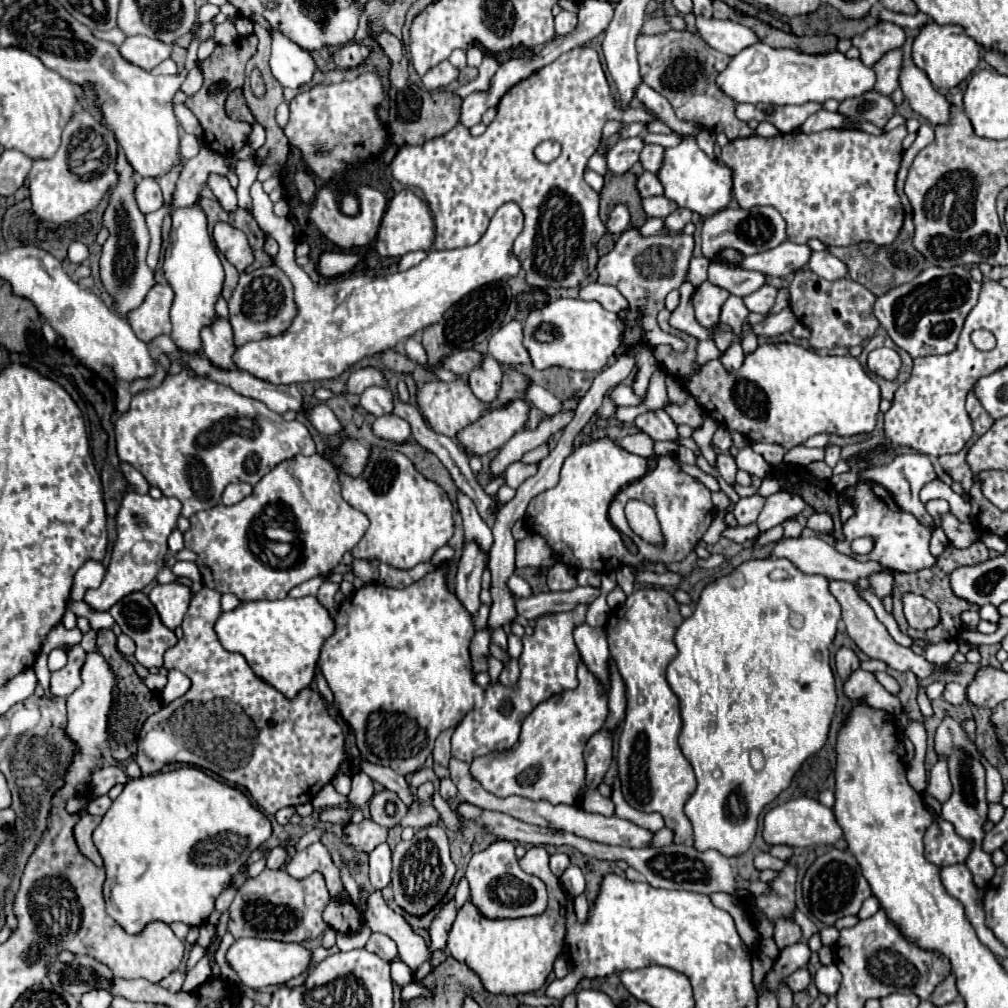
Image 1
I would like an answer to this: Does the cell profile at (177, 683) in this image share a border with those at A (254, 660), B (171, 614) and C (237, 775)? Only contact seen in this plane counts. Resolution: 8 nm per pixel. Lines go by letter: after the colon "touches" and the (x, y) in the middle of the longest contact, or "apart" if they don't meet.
A: apart
B: apart
C: touches (186, 691)

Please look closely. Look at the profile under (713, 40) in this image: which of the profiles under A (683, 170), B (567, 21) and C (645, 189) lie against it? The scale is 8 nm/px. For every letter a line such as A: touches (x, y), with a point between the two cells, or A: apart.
A: apart
B: apart
C: apart

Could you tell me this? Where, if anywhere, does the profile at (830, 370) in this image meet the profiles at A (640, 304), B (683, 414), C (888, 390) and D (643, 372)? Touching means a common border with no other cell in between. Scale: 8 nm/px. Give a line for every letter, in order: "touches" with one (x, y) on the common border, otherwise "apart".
A: touches (674, 348)
B: touches (699, 403)
C: touches (878, 386)
D: touches (655, 358)

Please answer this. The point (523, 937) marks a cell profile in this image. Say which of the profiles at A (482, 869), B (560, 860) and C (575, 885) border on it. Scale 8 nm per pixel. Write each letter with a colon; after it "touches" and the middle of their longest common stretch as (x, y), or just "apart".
A: touches (522, 917)
B: touches (550, 867)
C: touches (563, 888)

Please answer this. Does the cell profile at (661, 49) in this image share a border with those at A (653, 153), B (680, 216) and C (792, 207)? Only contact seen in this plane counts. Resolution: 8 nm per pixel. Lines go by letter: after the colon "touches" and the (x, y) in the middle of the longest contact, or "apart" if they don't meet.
A: apart
B: apart
C: touches (741, 137)

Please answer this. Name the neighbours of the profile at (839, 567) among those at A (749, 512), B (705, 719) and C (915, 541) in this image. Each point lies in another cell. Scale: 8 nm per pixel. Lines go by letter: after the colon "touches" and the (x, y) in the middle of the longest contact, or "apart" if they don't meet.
A: apart
B: touches (800, 569)
C: touches (857, 559)

